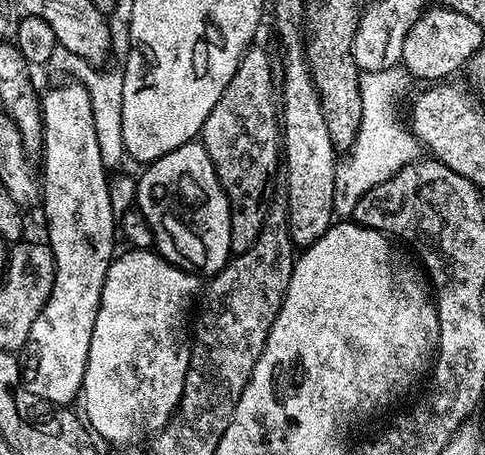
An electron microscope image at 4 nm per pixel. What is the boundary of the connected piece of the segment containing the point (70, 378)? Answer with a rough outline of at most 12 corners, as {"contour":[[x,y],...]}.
{"contour":[[84,81],[40,95],[55,280],[23,382],[69,404],[115,257]]}

